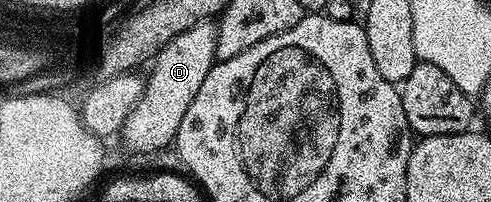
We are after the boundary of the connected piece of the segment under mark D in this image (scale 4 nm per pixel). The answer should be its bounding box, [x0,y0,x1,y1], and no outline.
[121,21,217,151]

